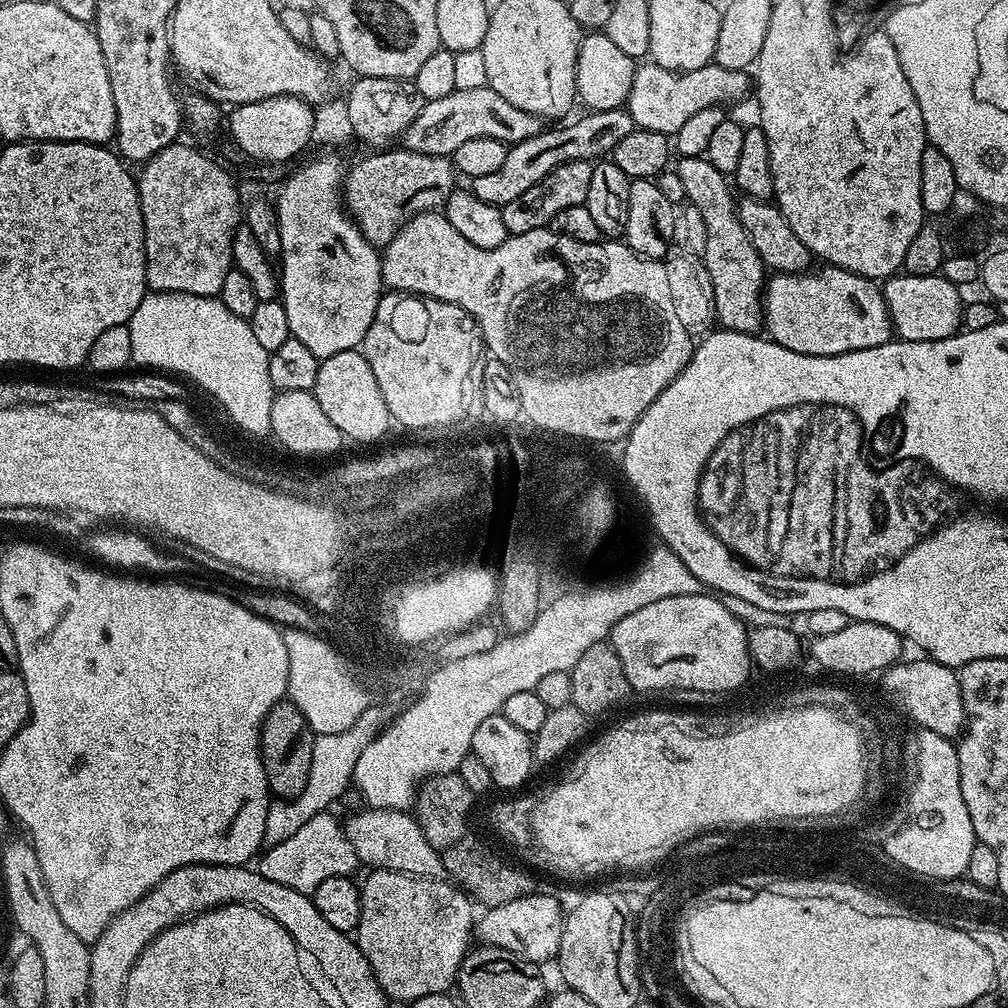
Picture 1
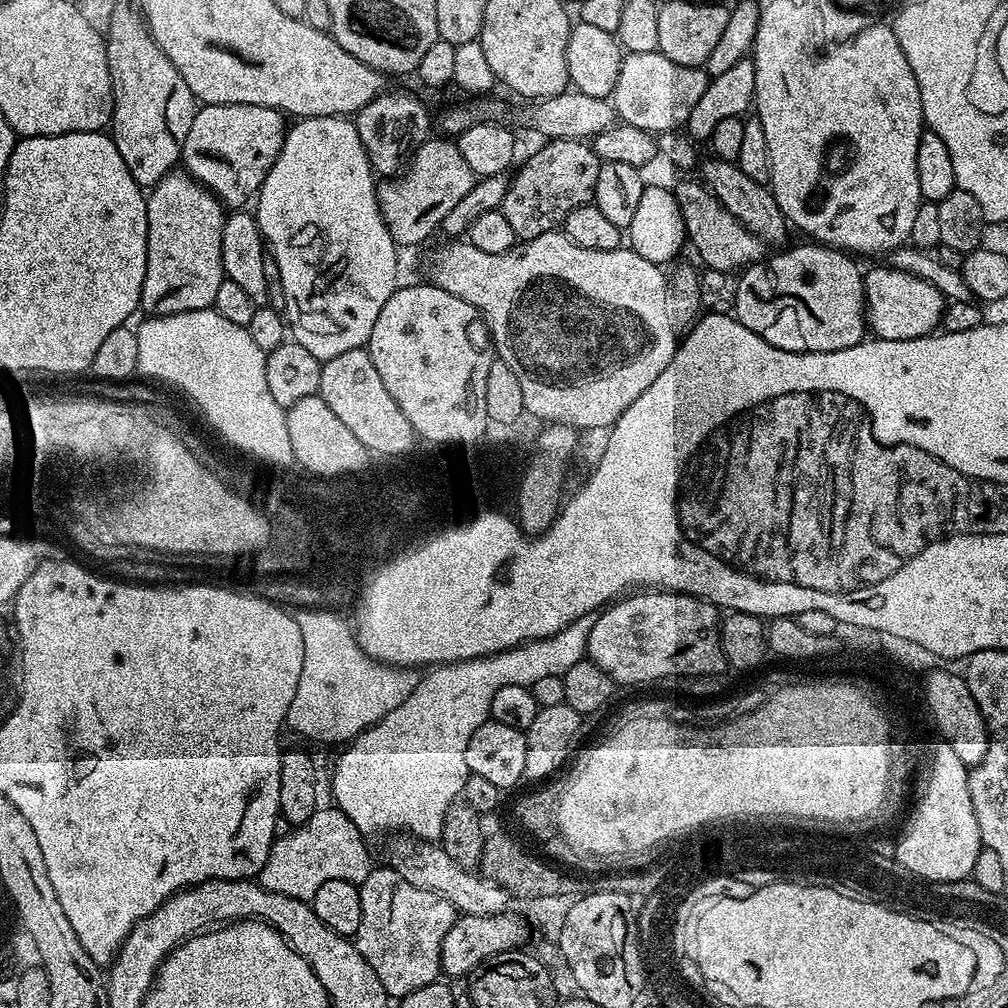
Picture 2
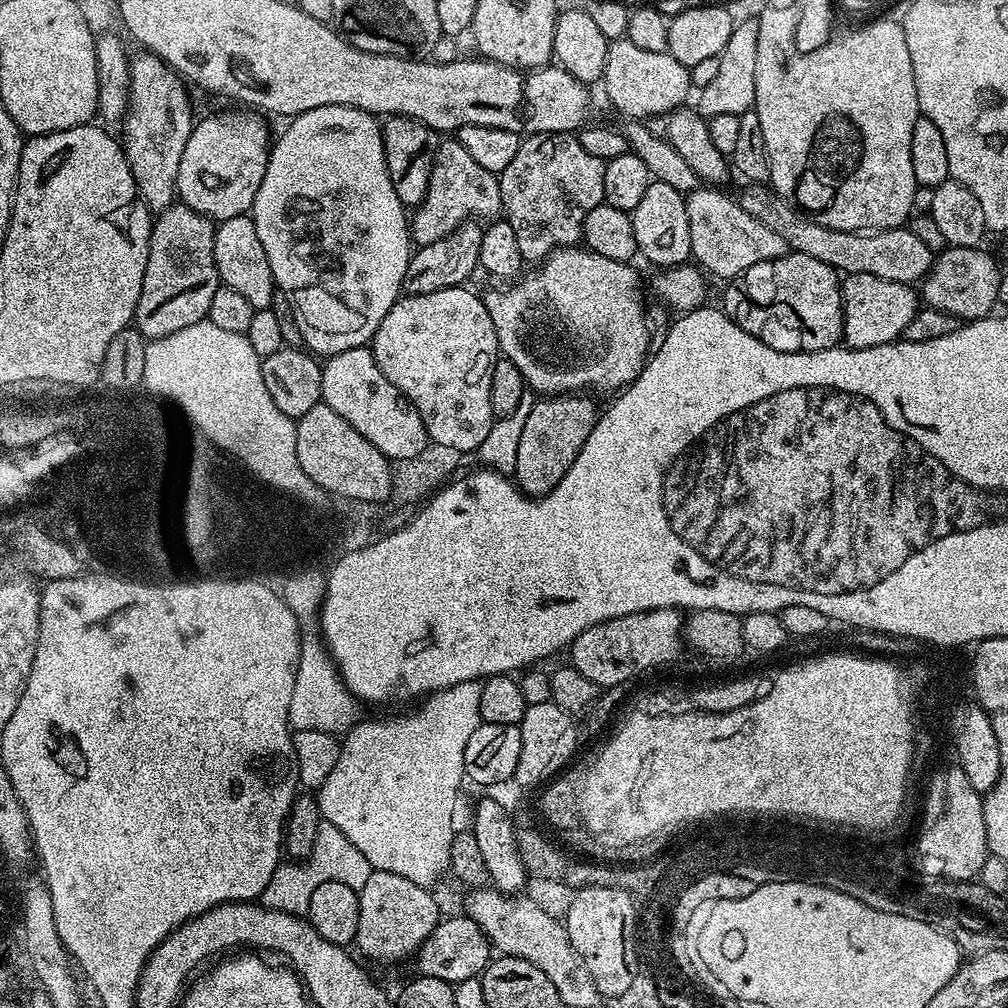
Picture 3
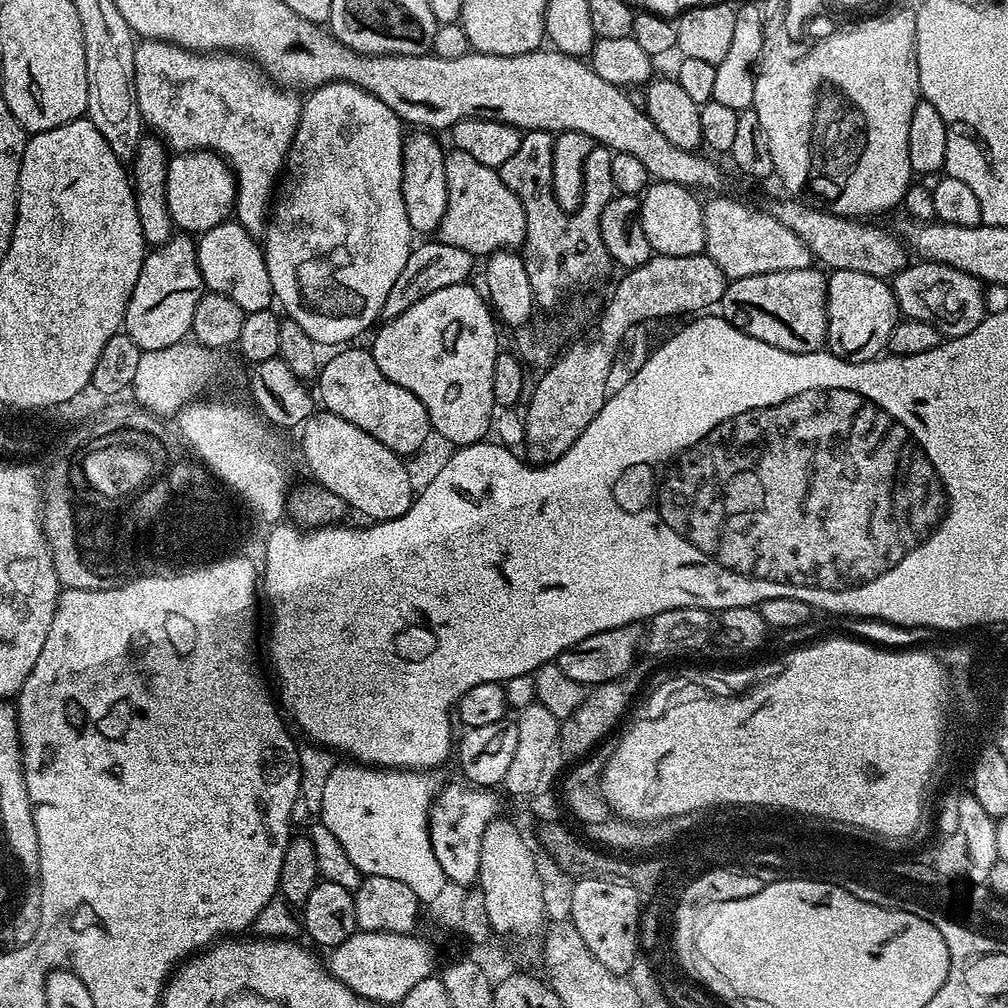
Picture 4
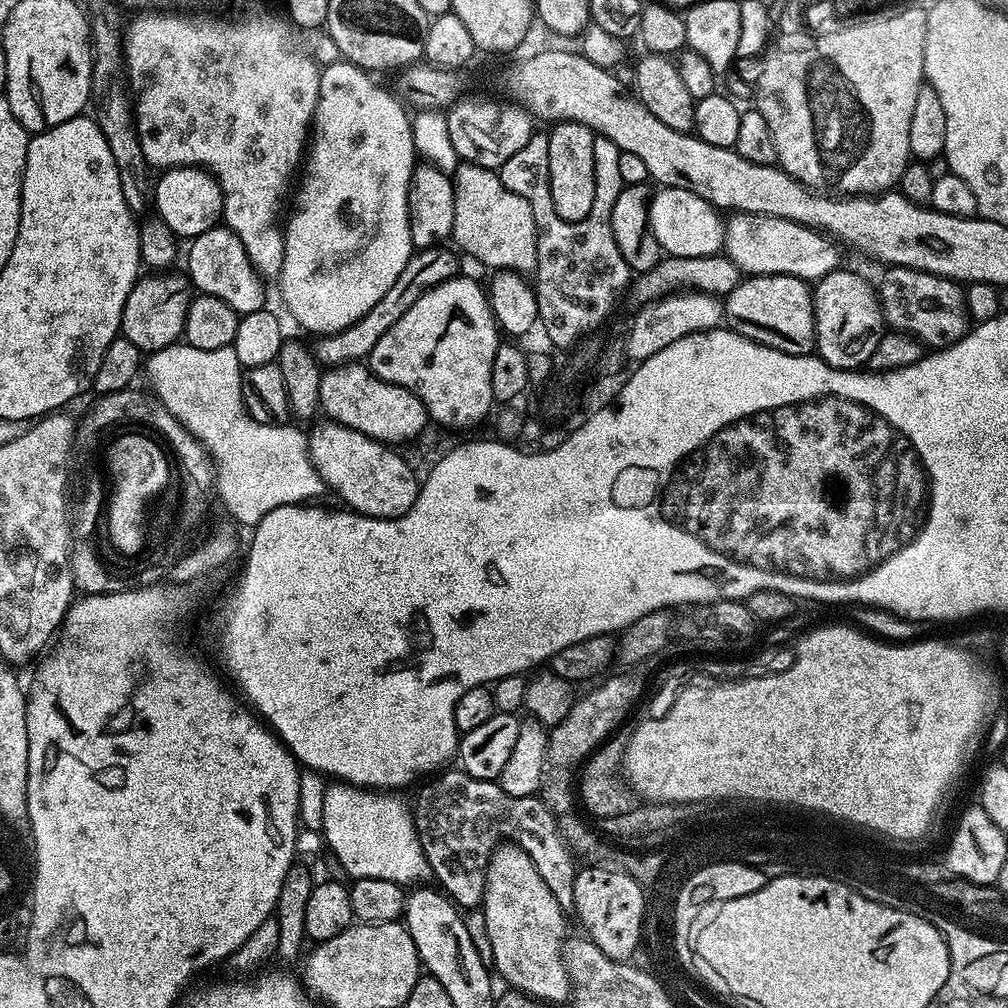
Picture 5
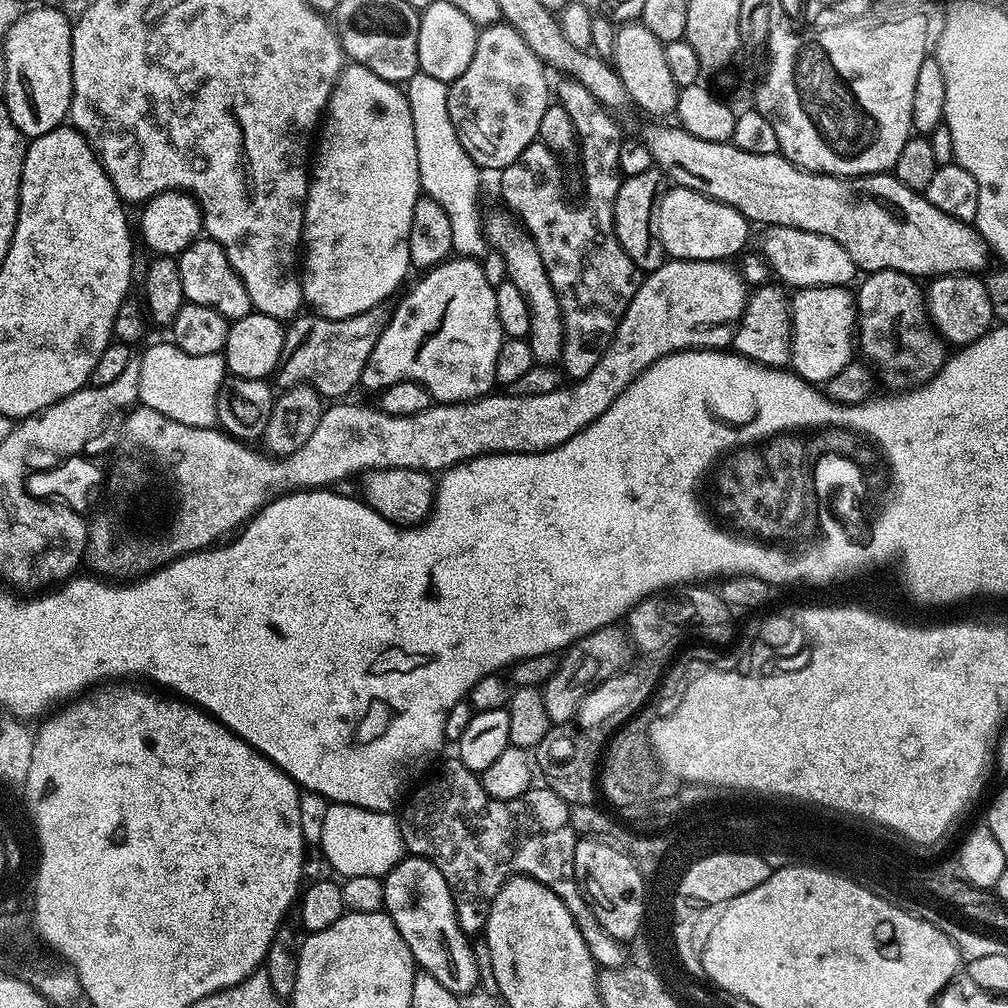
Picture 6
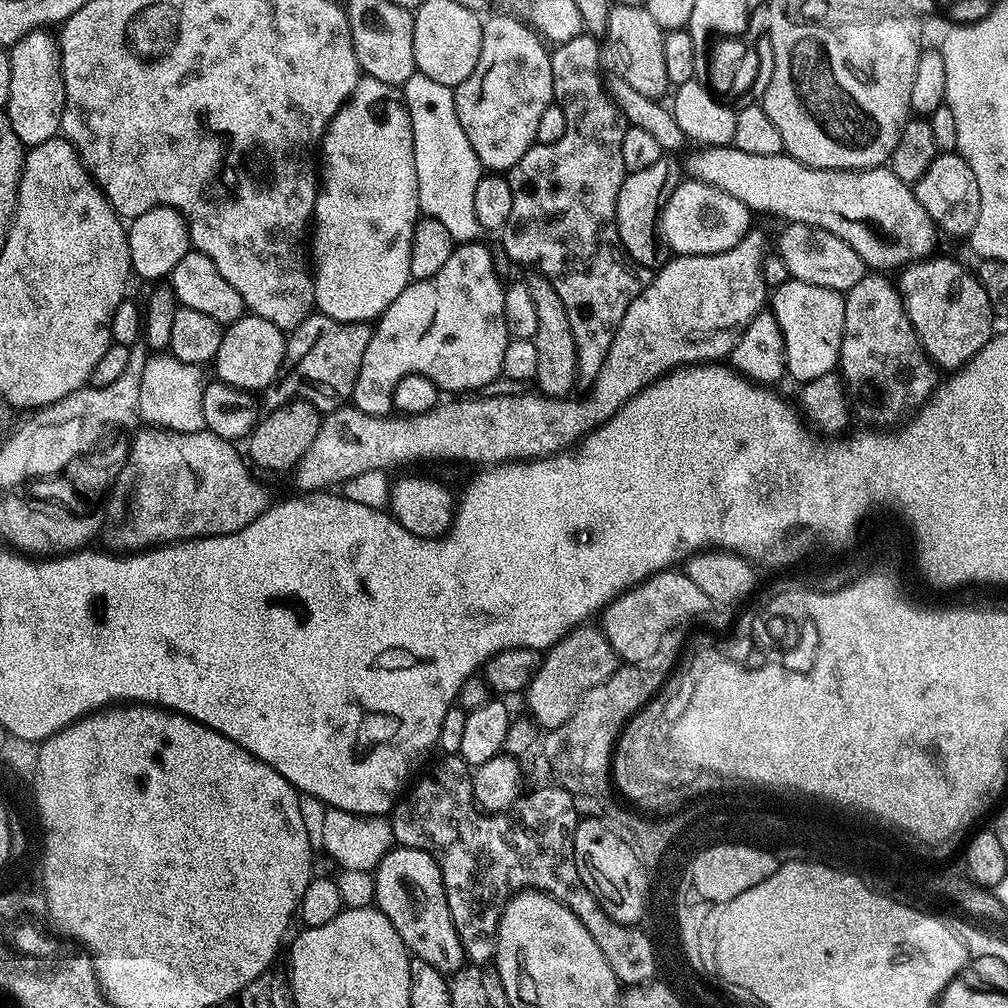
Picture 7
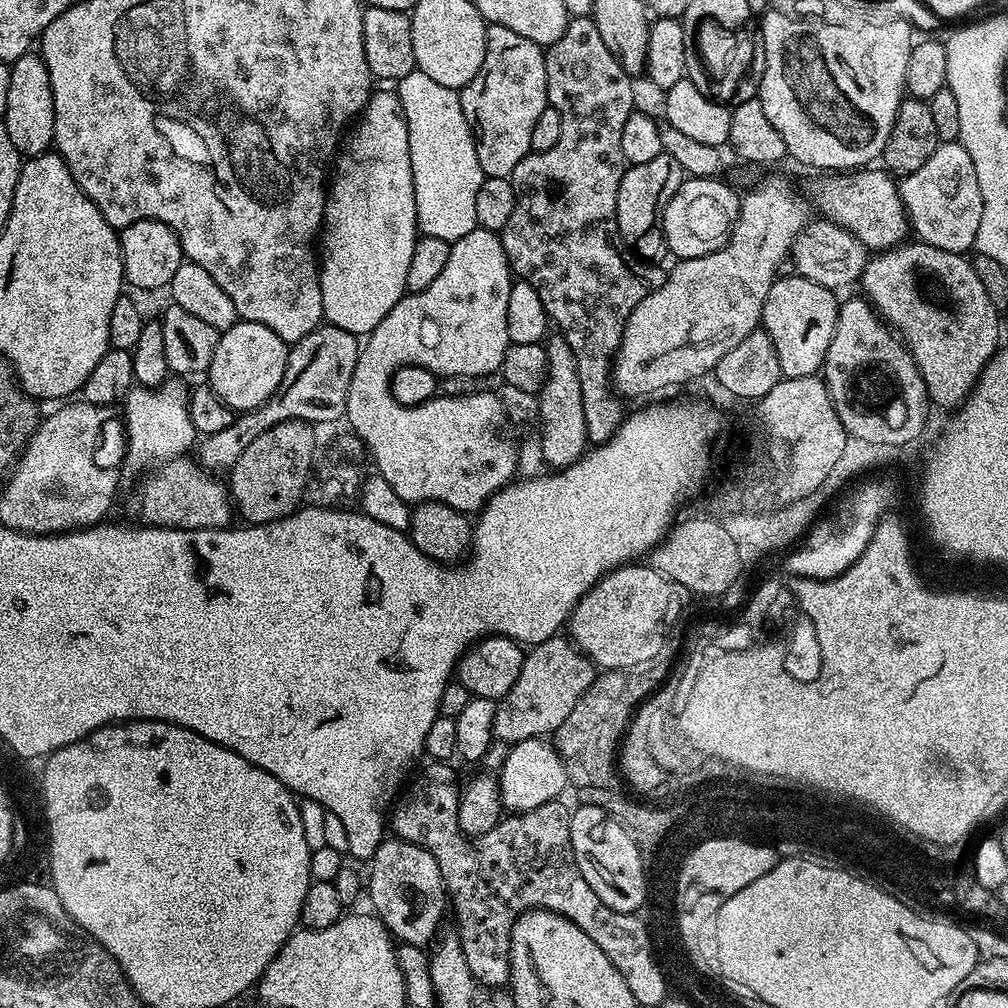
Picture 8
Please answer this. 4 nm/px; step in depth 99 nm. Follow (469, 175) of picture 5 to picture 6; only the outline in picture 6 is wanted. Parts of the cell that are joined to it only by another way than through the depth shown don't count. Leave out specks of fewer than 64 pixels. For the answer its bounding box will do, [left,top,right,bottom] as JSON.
[482,210,564,365]

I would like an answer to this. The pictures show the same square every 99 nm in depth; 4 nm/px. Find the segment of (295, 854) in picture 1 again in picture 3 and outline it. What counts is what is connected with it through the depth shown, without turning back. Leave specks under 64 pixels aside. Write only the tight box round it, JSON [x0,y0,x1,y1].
[259,820,373,917]

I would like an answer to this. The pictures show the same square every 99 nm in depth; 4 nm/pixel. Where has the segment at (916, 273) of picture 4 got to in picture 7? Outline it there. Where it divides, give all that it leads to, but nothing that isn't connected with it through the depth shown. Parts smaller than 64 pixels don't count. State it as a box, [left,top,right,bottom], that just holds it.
[838,274,938,426]

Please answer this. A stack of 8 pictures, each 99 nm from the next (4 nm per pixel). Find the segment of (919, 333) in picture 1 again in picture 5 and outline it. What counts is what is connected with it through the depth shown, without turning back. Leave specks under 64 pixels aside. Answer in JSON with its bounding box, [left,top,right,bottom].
[812,266,886,370]

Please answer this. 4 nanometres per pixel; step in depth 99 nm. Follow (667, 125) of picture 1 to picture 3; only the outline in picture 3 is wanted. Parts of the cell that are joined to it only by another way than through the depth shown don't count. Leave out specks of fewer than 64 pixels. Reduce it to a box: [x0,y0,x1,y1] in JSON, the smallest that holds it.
[602,39,693,121]

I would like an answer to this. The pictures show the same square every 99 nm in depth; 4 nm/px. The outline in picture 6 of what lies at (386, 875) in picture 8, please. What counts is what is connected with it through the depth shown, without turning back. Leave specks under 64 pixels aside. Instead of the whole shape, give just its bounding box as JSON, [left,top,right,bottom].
[383,854,482,994]

